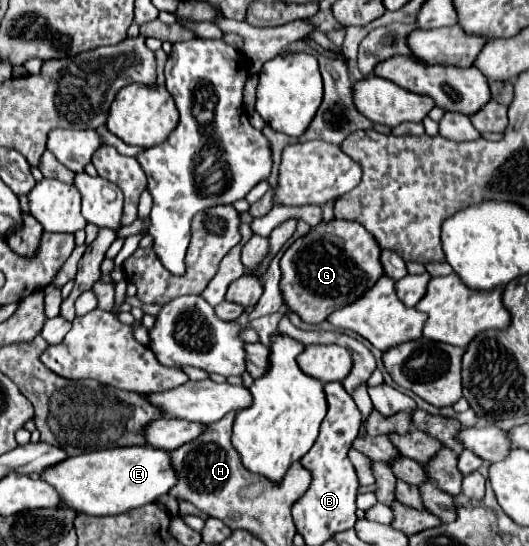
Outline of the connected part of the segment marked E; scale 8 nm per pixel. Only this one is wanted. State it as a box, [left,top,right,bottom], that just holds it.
[41,446,177,516]

